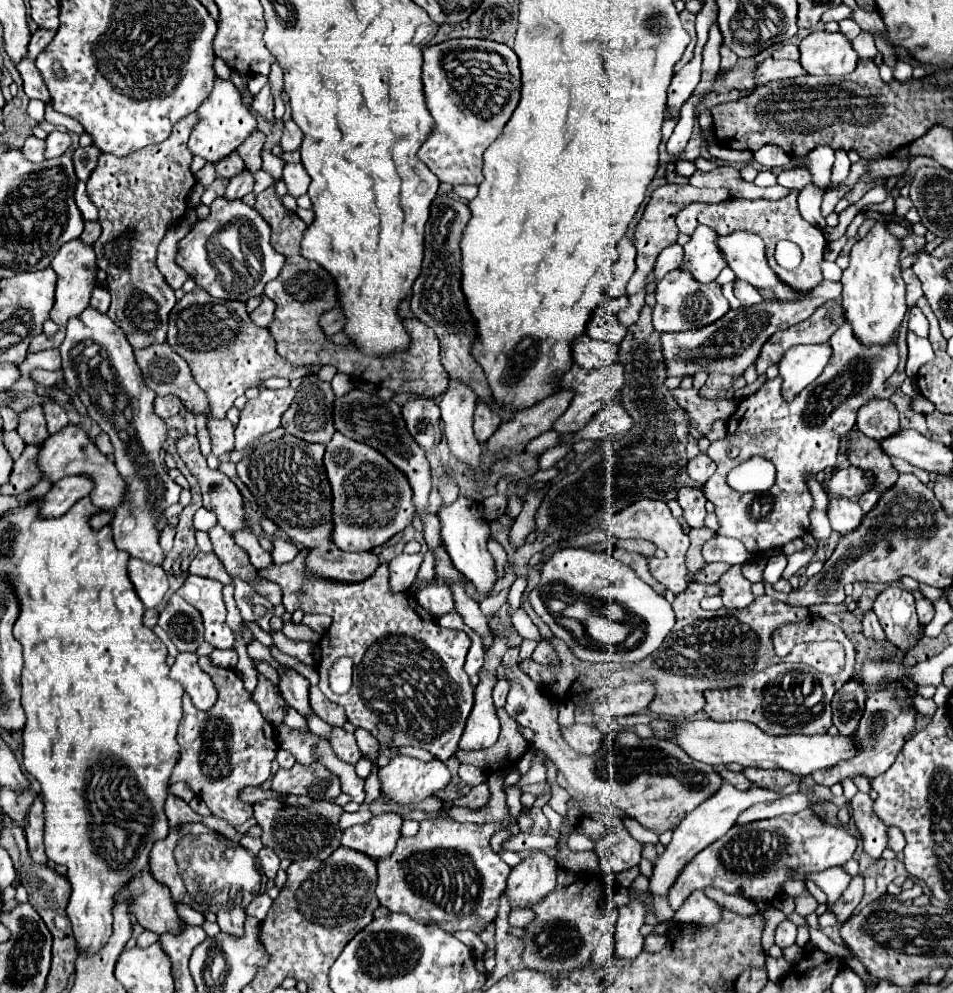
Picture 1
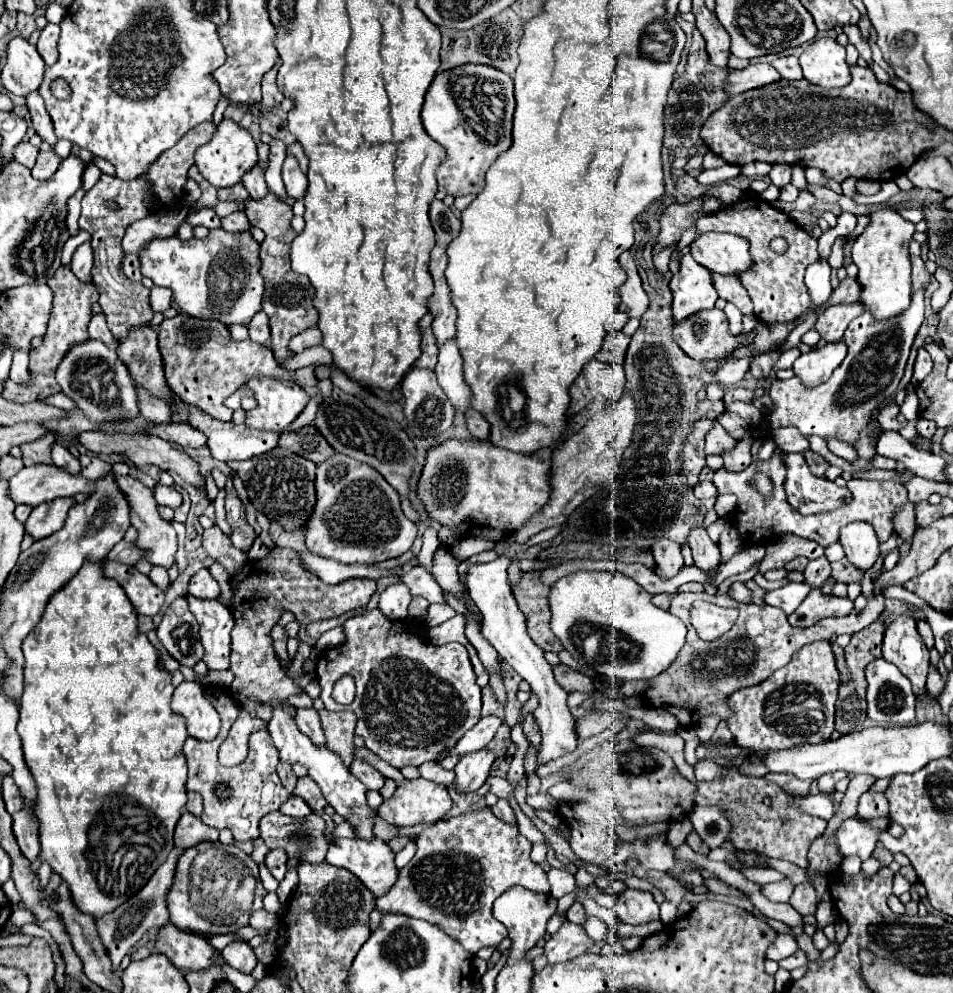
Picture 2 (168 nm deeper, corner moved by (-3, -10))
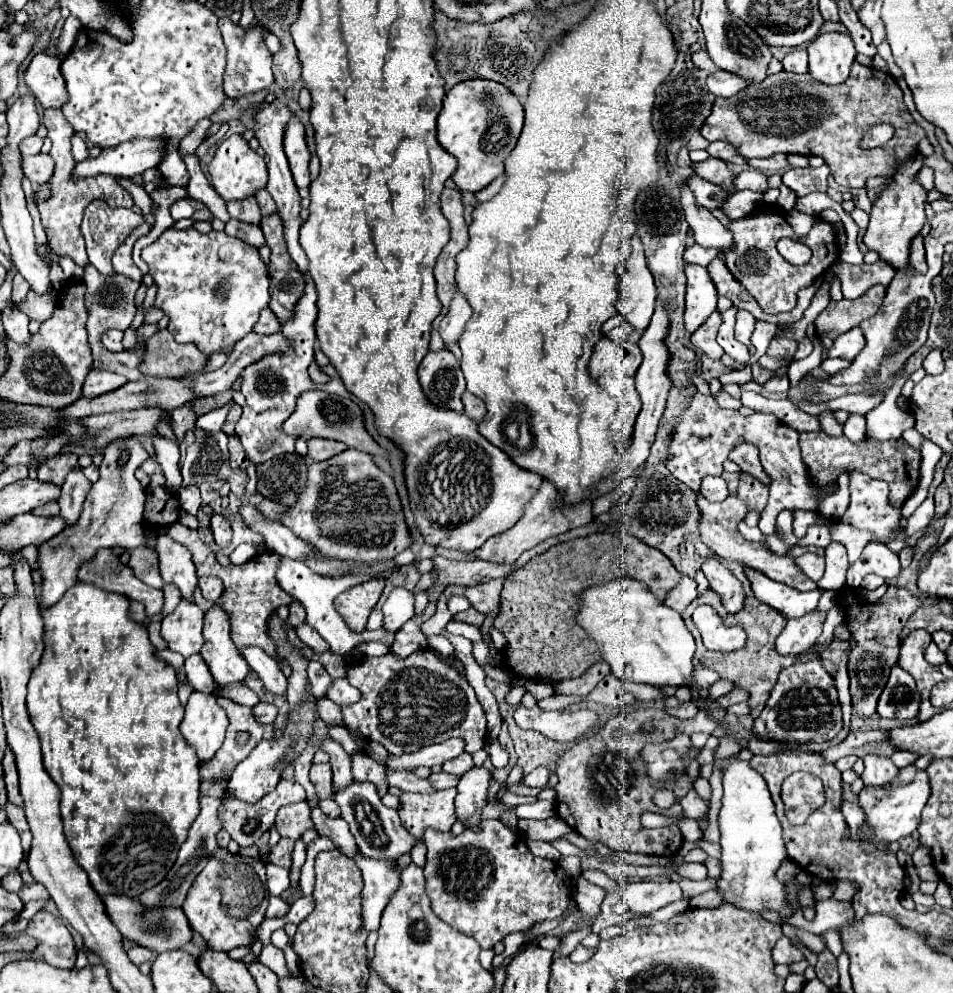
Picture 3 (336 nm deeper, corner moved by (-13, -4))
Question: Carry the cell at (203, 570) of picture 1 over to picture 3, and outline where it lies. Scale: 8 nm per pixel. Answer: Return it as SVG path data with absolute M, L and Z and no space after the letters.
M199 578L199 588L205 600L215 602L223 592L223 582L219 578Z

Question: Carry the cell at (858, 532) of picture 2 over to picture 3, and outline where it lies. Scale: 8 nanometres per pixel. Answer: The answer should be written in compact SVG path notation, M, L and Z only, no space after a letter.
M881 542L867 544L861 558L847 570L847 584L851 588L857 588L867 574L879 574L885 580L897 578L901 574L899 556Z

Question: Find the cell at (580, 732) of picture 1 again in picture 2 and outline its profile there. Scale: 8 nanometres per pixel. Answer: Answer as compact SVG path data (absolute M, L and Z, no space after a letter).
M501 556L493 562L485 562L485 564L471 564L465 574L465 584L467 584L471 600L483 614L483 626L481 626L483 636L491 642L491 646L499 652L499 656L505 662L509 662L523 680L527 680L531 684L531 692L535 692L539 696L539 708L535 710L533 716L537 718L537 722L541 726L543 740L541 740L541 750L537 754L537 764L541 764L541 762L555 760L559 756L573 752L581 740L577 736L575 718L571 716L571 712L565 704L567 692L555 682L551 666L543 658L543 650L537 644L533 644L533 640L529 638L529 634L525 630L525 616L517 608L517 602L513 600L511 586L507 582L507 566L509 566L507 556Z

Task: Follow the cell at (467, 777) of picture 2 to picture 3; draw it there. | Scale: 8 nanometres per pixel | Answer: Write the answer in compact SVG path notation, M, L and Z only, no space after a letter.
M473 766L457 784L455 798L455 816L465 824L467 830L479 830L481 810L487 804L487 788L489 788L491 772L483 766Z

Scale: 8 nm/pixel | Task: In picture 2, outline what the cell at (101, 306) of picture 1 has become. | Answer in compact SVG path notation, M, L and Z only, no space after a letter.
M99 312L97 316L91 318L91 322L89 322L89 338L95 338L95 340L101 340L101 342L113 346L115 340L113 340L113 334L109 332L109 328L107 328L107 320L105 320L103 312Z

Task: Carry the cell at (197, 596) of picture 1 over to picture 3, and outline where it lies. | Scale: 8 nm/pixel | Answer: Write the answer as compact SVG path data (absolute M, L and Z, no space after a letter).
M213 606L205 614L203 626L205 644L201 648L201 658L209 666L209 672L213 680L219 684L219 688L229 686L233 682L243 682L249 674L249 666L241 658L237 646L231 642L229 632L231 630L227 614L223 614L223 610L217 610L217 606Z

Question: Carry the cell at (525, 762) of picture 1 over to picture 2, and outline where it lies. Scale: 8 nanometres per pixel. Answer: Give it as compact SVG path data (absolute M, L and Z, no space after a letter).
M489 806L435 822L415 838L415 844L415 856L399 870L397 882L379 896L377 908L427 920L471 954L485 946L497 948L507 936L505 924L491 914L495 898L507 888L521 884L529 890L549 892L545 870L529 858L531 842L519 834L517 824L503 822Z

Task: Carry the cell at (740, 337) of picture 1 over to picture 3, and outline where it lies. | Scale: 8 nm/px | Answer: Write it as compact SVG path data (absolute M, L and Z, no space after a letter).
M879 260L875 264L861 264L861 266L835 262L835 266L831 266L831 270L841 280L843 298L859 298L867 288L871 288L875 284L889 286L889 282L893 280L893 276L897 272L885 260Z

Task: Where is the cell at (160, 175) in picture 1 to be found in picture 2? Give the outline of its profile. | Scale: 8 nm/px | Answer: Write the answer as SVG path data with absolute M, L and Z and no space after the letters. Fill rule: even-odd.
M203 122L195 128L191 128L173 148L165 150L141 176L133 180L121 180L111 174L101 174L101 180L85 192L81 200L81 218L79 218L79 228L87 230L93 234L93 252L95 252L95 264L91 278L101 294L99 304L107 316L107 326L115 336L115 346L123 342L129 334L129 328L137 326L151 326L151 320L155 316L151 304L149 304L149 288L141 286L139 282L133 282L125 276L123 272L123 248L121 248L121 238L125 236L125 230L129 224L133 224L139 218L145 218L151 214L147 208L145 200L155 198L159 206L171 208L179 198L185 198L185 182L187 182L187 172L193 166L193 154L199 144L207 144L213 138L215 126L213 122ZM109 202L115 202L117 208L111 208Z

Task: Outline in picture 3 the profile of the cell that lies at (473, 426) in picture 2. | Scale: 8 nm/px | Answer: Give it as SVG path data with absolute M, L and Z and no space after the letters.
M465 392L465 394L463 394L463 406L465 406L465 414L467 414L469 418L473 418L475 422L481 422L481 418L483 418L485 412L487 412L483 400L477 398L477 396L471 394L471 392Z

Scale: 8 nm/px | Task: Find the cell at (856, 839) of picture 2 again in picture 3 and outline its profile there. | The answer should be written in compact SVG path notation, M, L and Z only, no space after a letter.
M913 764L901 768L899 774L891 782L887 782L885 786L863 788L859 792L859 804L863 806L863 810L867 814L867 822L871 826L871 832L861 830L861 834L867 836L875 844L881 844L883 840L895 842L895 840L909 836L919 826L921 810L923 810L929 794L931 794L931 786L929 786L927 772L915 768Z

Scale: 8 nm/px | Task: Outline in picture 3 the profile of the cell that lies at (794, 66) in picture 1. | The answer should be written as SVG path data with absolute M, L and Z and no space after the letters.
M717 70L715 74L711 74L707 78L707 90L713 94L713 96L733 96L737 94L739 90L743 90L749 82L743 82L741 78L735 78L735 74L727 74L725 70Z

